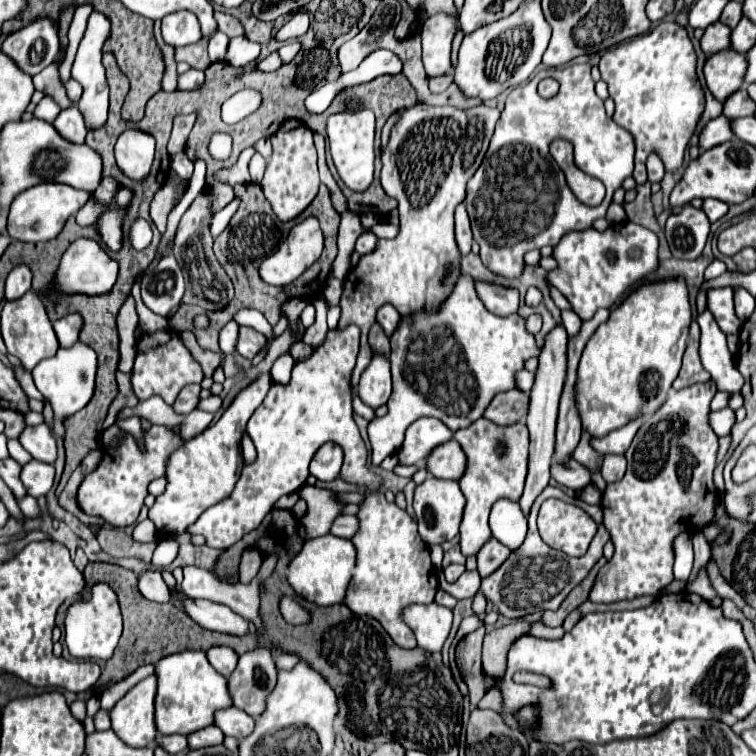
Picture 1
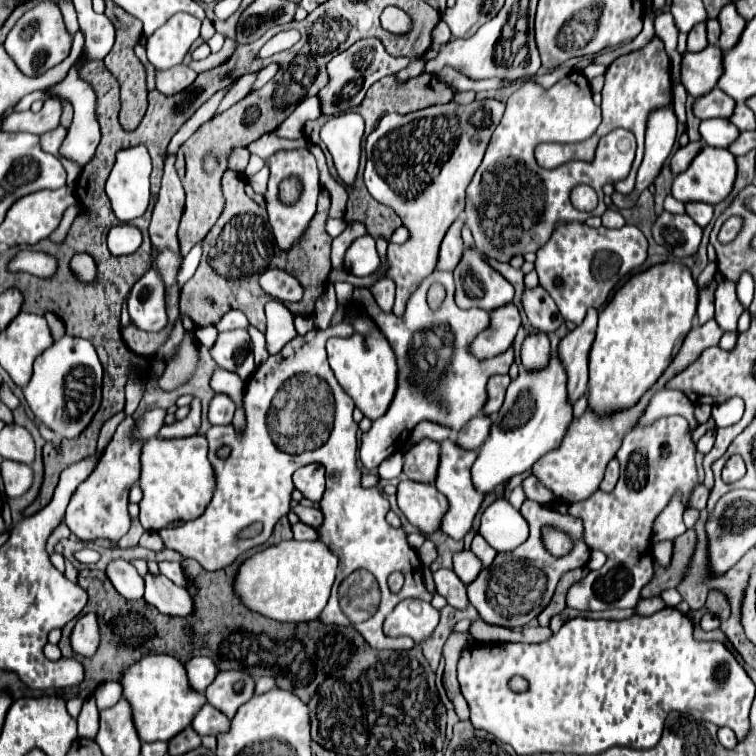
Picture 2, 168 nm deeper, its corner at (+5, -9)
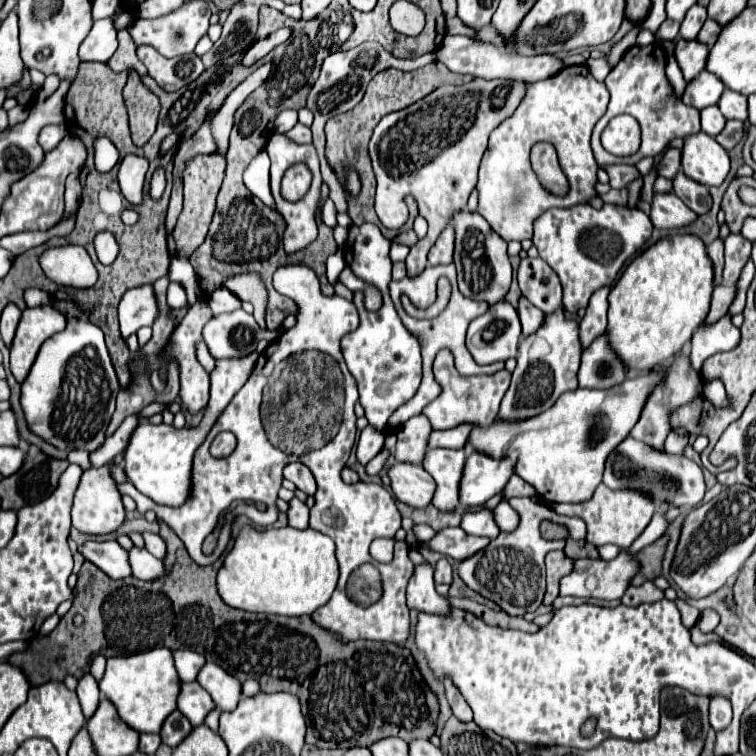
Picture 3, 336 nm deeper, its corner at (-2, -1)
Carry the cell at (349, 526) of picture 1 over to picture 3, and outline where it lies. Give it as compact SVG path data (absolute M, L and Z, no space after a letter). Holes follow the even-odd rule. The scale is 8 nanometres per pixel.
M292 499L290 501L290 509L288 509L288 525L294 529L308 529L308 519L310 519L310 511L306 507L306 503L302 503L300 499Z

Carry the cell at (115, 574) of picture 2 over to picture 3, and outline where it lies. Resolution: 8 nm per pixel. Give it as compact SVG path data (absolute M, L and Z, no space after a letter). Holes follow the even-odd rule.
M88 541L84 547L80 547L80 551L88 561L92 561L112 579L124 579L132 575L128 551L118 541Z

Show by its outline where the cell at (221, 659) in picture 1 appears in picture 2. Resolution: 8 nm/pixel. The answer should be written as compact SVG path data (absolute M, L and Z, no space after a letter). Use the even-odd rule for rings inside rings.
M193 657L185 663L185 671L189 677L189 685L193 685L197 693L201 693L215 679L217 665L215 661L209 661L209 657Z

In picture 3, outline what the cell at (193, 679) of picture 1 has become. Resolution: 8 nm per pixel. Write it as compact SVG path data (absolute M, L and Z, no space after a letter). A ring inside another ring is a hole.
M158 647L152 651L136 653L130 657L112 657L108 659L106 673L98 683L100 691L114 701L118 715L138 733L160 733L164 721L172 711L176 711L180 695L180 679L174 667L172 651Z

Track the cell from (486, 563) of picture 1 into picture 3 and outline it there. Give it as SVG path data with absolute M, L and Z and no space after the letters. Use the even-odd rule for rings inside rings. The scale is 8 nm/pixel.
M472 511L466 513L462 517L462 525L460 525L466 533L476 535L476 537L488 537L488 539L496 539L496 535L500 533L496 529L496 523L492 521L492 513L488 511Z

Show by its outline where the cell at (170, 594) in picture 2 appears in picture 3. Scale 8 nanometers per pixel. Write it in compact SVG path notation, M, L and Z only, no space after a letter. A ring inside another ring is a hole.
M134 547L130 551L130 561L132 561L132 575L142 581L156 581L156 579L162 579L166 573L164 563L152 557L146 549Z

